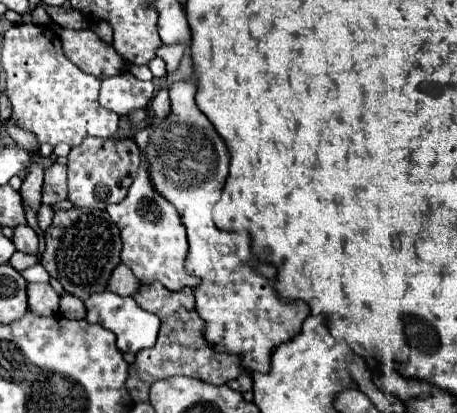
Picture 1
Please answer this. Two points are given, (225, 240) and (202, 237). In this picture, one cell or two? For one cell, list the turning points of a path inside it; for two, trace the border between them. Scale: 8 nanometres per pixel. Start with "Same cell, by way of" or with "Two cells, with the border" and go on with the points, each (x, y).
Same cell, by way of (214, 235)

